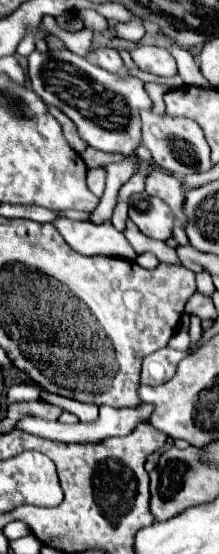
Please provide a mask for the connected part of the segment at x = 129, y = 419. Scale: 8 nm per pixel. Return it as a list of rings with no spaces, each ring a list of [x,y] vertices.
[[[140,405],[138,409],[114,409],[114,407],[100,407],[100,417],[94,423],[76,423],[76,425],[64,425],[60,421],[46,421],[42,417],[24,417],[16,427],[22,431],[28,431],[32,435],[38,437],[46,437],[46,439],[54,439],[54,441],[62,441],[62,443],[86,443],[86,441],[102,441],[106,437],[120,437],[120,435],[128,435],[138,423],[146,421],[152,413],[150,405]]]

